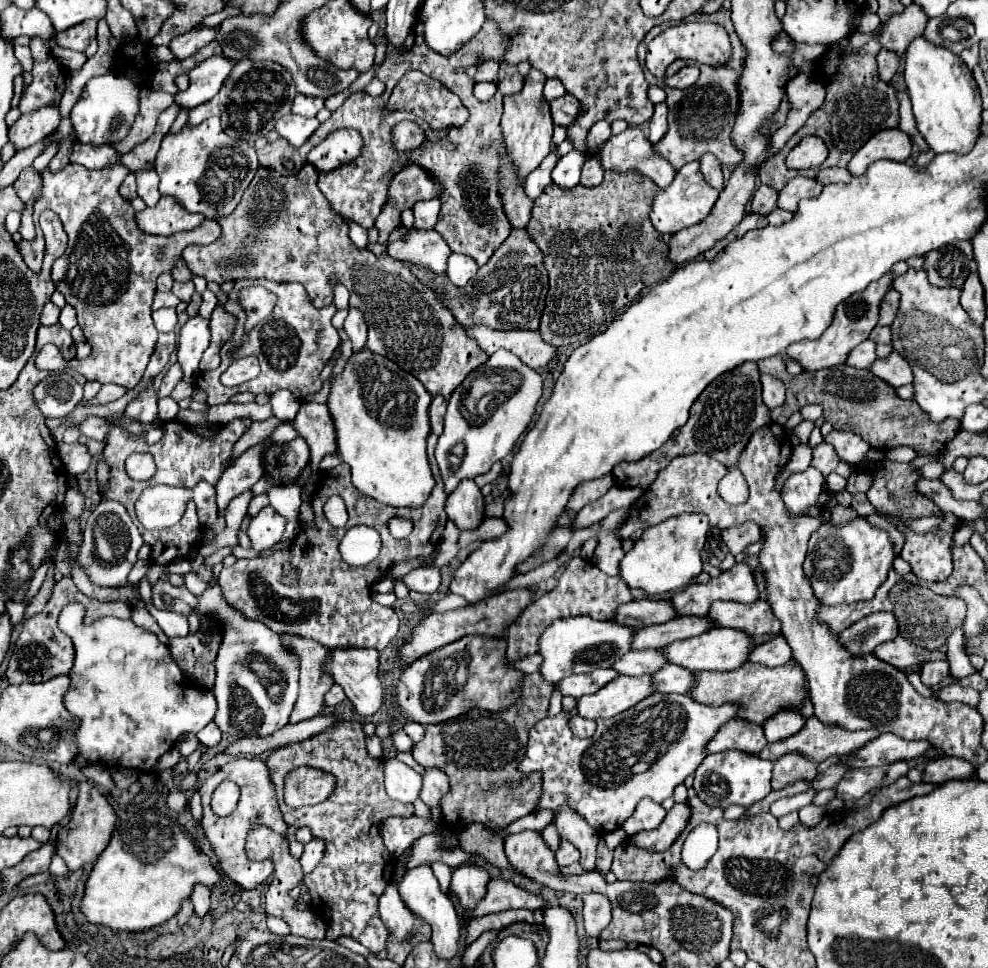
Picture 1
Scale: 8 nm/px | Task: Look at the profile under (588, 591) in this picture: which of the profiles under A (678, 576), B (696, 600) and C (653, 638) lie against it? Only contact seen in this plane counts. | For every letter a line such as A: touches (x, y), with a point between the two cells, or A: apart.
A: touches (624, 582)
B: apart
C: apart

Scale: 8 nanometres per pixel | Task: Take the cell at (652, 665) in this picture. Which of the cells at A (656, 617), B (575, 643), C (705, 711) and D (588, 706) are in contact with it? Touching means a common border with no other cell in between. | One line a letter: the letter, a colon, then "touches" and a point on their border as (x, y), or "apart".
A: apart
B: touches (620, 657)
C: apart
D: touches (636, 675)

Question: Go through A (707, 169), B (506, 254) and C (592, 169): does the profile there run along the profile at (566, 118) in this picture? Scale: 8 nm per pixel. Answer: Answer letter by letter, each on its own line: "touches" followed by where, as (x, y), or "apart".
A: apart
B: apart
C: apart

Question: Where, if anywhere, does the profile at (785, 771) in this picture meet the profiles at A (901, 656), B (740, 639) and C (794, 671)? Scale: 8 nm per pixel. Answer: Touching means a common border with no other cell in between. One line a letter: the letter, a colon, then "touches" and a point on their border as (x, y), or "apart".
A: apart
B: apart
C: apart

